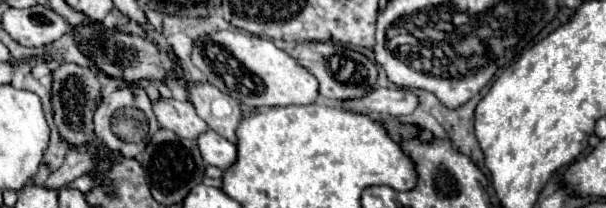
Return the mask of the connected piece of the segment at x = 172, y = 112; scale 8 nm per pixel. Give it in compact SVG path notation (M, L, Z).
M160 98L152 104L152 110L160 126L180 134L182 138L194 140L198 134L208 130L208 124L196 114L190 102L180 102L176 98Z

